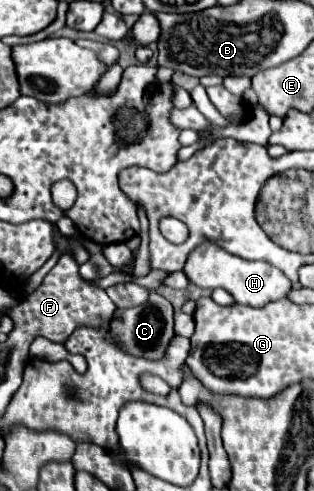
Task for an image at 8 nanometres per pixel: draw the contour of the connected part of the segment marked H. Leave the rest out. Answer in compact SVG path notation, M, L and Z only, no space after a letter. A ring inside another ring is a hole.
M211 241L197 245L189 253L183 273L197 287L209 287L209 289L221 287L221 289L229 291L237 303L249 305L249 307L261 307L265 303L271 303L273 299L283 299L287 295L287 291L291 289L289 279L285 279L285 275L281 271L277 271L277 267L273 267L269 263L245 261L237 255L229 255L225 249L221 249L219 245L215 245Z

